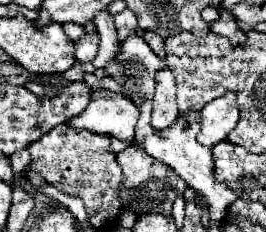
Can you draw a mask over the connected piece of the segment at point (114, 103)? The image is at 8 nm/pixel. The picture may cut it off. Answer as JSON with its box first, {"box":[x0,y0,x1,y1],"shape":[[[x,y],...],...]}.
{"box":[67,88,139,140],"shape":[[[95,88],[91,90],[91,102],[87,108],[81,114],[69,118],[67,126],[75,128],[77,132],[89,130],[95,134],[115,136],[119,140],[133,140],[137,120],[139,108],[131,100],[117,92]]]}

